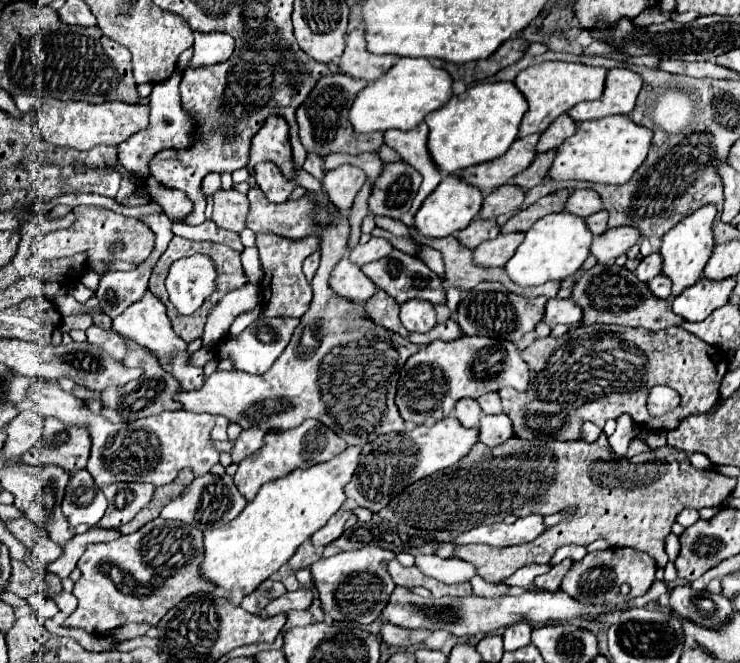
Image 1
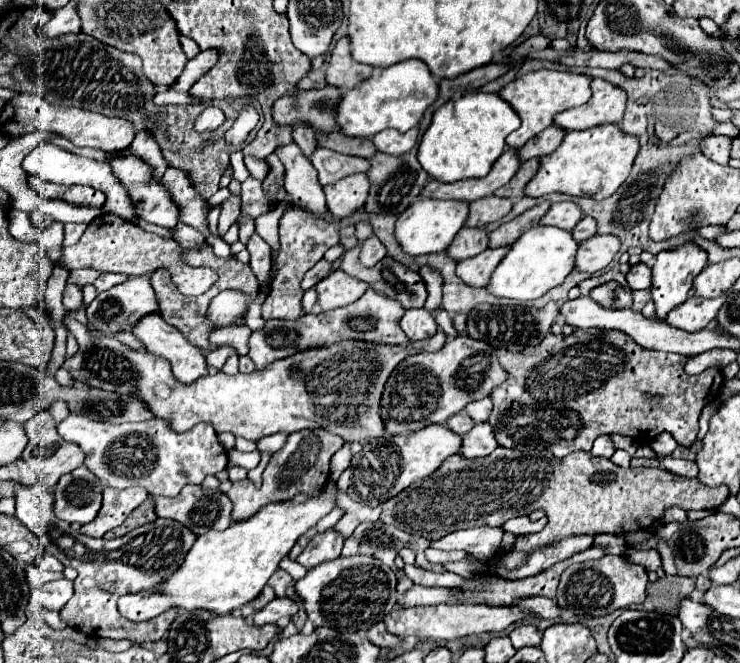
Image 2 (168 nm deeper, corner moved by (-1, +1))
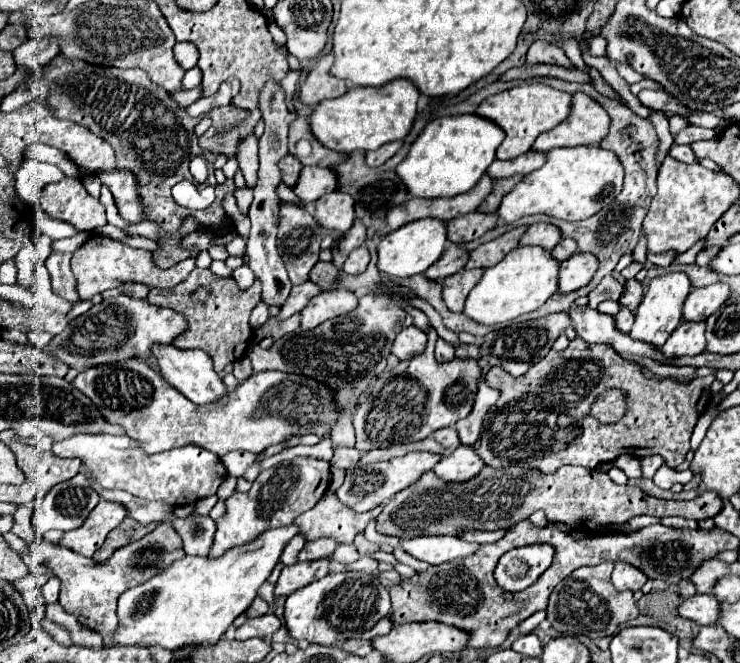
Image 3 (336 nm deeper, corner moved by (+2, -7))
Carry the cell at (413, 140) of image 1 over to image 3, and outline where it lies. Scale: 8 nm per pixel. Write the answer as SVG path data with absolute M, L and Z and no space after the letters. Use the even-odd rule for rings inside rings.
M393 141L393 143L387 143L387 145L375 149L375 151L369 151L369 153L365 153L365 163L367 163L369 167L379 167L379 165L383 165L387 159L391 159L391 157L401 149L401 145L403 145L401 141Z

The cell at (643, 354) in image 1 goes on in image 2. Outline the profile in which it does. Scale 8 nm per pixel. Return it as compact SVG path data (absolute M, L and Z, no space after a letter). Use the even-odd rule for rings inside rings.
M576 329L568 337L548 333L538 345L528 345L518 353L504 351L500 355L500 363L510 373L510 379L490 393L494 409L488 421L502 447L550 451L554 457L566 457L570 451L580 449L590 451L592 441L604 433L628 435L640 445L648 445L660 433L668 431L680 445L688 447L698 435L698 417L706 405L706 397L708 403L718 397L724 377L720 369L706 369L698 375L688 375L684 371L686 361L688 357L684 355L644 349L634 343L630 335L616 329ZM646 391L662 395L662 403L658 407L650 407L642 399Z

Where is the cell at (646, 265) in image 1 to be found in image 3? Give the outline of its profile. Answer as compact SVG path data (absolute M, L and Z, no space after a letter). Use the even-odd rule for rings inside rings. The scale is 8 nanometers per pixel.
M629 279L627 283L625 283L625 291L623 291L623 295L619 297L619 305L621 307L627 307L629 311L635 311L637 309L637 305L641 303L641 299L643 299L643 285L637 281L637 279Z

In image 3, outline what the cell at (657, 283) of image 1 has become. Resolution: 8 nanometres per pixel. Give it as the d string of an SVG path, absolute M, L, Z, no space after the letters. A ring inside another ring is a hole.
M621 309L621 311L615 315L615 327L617 327L619 331L623 331L623 333L629 333L629 331L631 331L633 321L635 321L635 315L633 315L631 311L627 311L627 309Z

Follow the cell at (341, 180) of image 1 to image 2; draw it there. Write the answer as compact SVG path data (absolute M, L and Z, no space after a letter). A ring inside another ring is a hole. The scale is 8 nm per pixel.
M354 173L348 177L342 177L340 181L326 185L326 205L328 211L334 217L346 217L356 209L364 207L364 201L368 197L370 181L366 173Z

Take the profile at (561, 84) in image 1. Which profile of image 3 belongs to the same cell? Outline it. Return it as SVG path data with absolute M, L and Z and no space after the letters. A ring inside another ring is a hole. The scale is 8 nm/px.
M525 83L519 87L513 87L509 91L501 91L497 95L487 97L479 107L477 115L483 119L493 121L497 127L505 131L503 143L497 147L497 159L507 161L515 159L523 153L527 153L533 145L533 141L539 137L539 133L553 129L559 121L563 121L571 111L571 95L557 91L553 87L547 87L543 83Z

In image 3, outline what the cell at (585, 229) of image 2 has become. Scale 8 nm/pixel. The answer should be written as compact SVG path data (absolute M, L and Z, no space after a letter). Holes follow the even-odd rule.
M561 239L561 241L553 247L553 251L551 251L553 259L557 259L557 261L565 261L565 259L569 259L573 253L575 253L575 241L573 241L573 239Z

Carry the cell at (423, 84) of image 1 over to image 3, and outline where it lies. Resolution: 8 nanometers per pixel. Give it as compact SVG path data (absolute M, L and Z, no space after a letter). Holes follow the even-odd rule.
M387 83L387 87L351 87L345 95L337 99L321 101L309 119L311 133L315 139L337 153L351 153L355 149L373 151L379 149L383 143L399 141L409 133L415 113L417 113L417 99L415 87L411 83Z

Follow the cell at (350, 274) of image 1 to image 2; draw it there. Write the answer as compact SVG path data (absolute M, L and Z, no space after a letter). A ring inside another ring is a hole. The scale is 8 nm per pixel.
M334 271L332 275L328 275L326 279L322 279L316 285L318 291L318 303L322 307L322 311L330 311L330 309L338 309L344 305L354 303L358 297L362 297L362 293L368 289L368 285L360 279L354 279L352 275L344 273L344 271Z

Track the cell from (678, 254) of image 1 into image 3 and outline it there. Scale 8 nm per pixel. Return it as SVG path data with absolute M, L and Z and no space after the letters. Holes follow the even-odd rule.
M669 273L669 275L653 279L645 291L641 305L637 307L635 323L633 323L633 329L629 331L629 337L635 341L649 343L655 349L661 349L663 343L667 341L667 337L671 335L671 331L675 331L681 323L681 307L687 299L689 291L691 291L691 285L687 283L687 275L683 275L683 273Z

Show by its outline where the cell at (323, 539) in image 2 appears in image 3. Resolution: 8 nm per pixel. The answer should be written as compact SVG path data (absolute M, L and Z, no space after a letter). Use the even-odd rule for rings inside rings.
M319 559L315 563L295 563L283 567L277 583L275 583L275 597L287 597L297 589L323 579L329 573L329 559Z

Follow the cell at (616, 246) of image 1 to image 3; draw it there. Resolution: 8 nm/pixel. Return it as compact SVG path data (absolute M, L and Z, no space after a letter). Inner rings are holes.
M575 253L571 259L559 265L559 291L557 293L571 293L575 289L585 287L597 271L595 255Z

